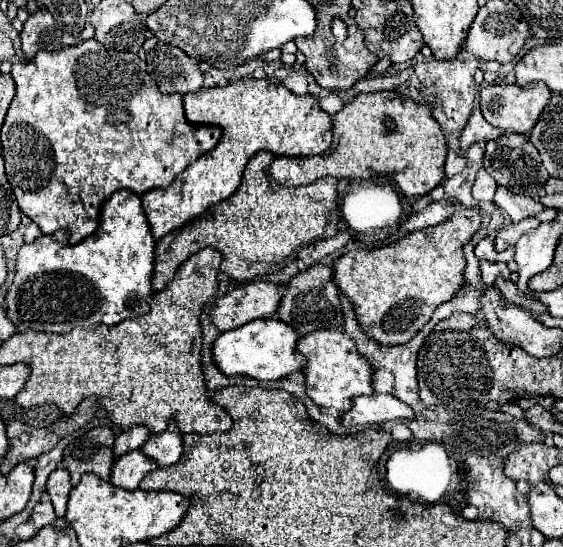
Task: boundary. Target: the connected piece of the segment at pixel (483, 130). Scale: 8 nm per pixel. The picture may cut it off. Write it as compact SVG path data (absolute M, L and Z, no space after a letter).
M476 109L470 115L466 127L460 131L460 149L466 151L472 143L478 143L478 141L486 143L490 139L498 139L500 135L504 135L504 131L500 131L498 127L492 127L490 123L486 123L486 119L482 119L482 113Z

